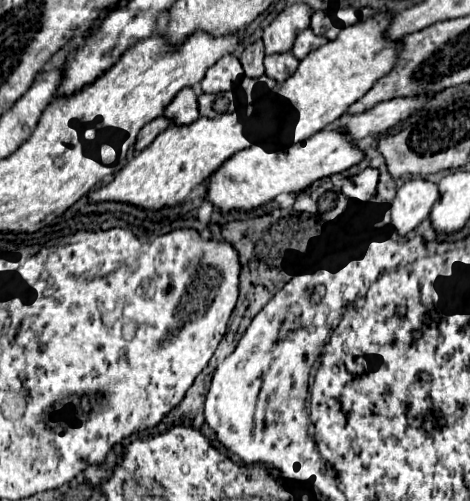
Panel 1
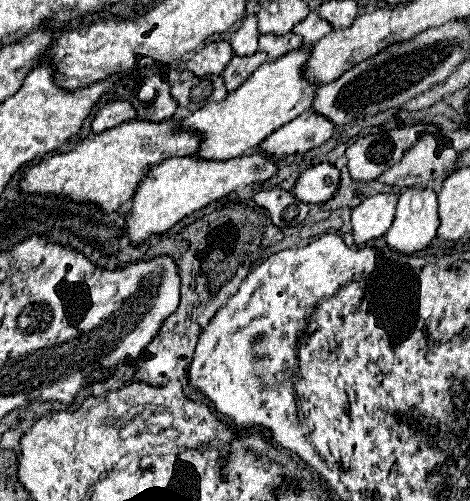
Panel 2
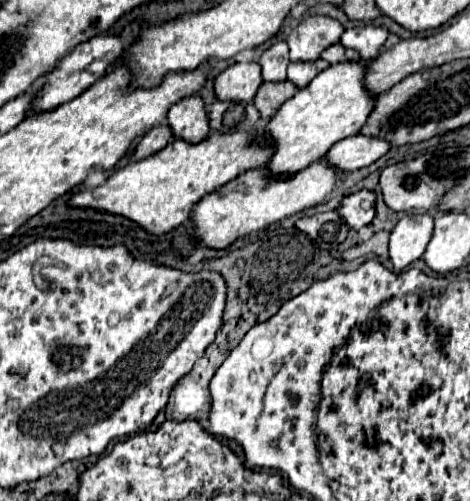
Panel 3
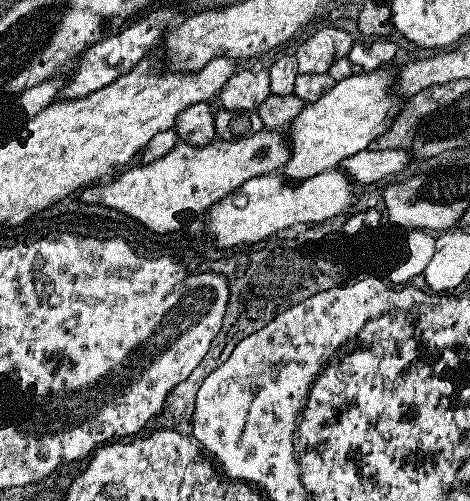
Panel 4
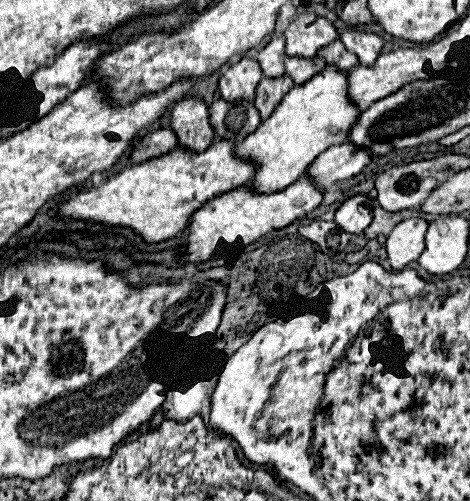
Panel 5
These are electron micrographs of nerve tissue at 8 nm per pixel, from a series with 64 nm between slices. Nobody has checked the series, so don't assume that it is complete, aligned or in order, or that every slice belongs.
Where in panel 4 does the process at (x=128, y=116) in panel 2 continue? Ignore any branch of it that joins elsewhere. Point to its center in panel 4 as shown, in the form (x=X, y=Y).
(x=162, y=144)

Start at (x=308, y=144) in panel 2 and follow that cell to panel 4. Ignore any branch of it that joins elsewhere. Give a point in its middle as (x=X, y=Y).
(x=367, y=167)

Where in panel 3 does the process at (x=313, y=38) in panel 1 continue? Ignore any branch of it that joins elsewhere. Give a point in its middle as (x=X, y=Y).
(x=335, y=54)

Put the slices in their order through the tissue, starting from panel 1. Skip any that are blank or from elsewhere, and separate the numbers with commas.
1, 4, 3, 5, 2

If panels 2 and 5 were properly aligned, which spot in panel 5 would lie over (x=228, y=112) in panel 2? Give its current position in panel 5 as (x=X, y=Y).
(x=261, y=147)

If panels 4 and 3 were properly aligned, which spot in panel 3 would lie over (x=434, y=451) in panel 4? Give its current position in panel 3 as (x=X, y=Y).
(x=447, y=428)

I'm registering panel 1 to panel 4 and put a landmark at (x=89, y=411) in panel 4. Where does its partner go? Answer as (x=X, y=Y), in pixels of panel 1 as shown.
(x=104, y=409)

